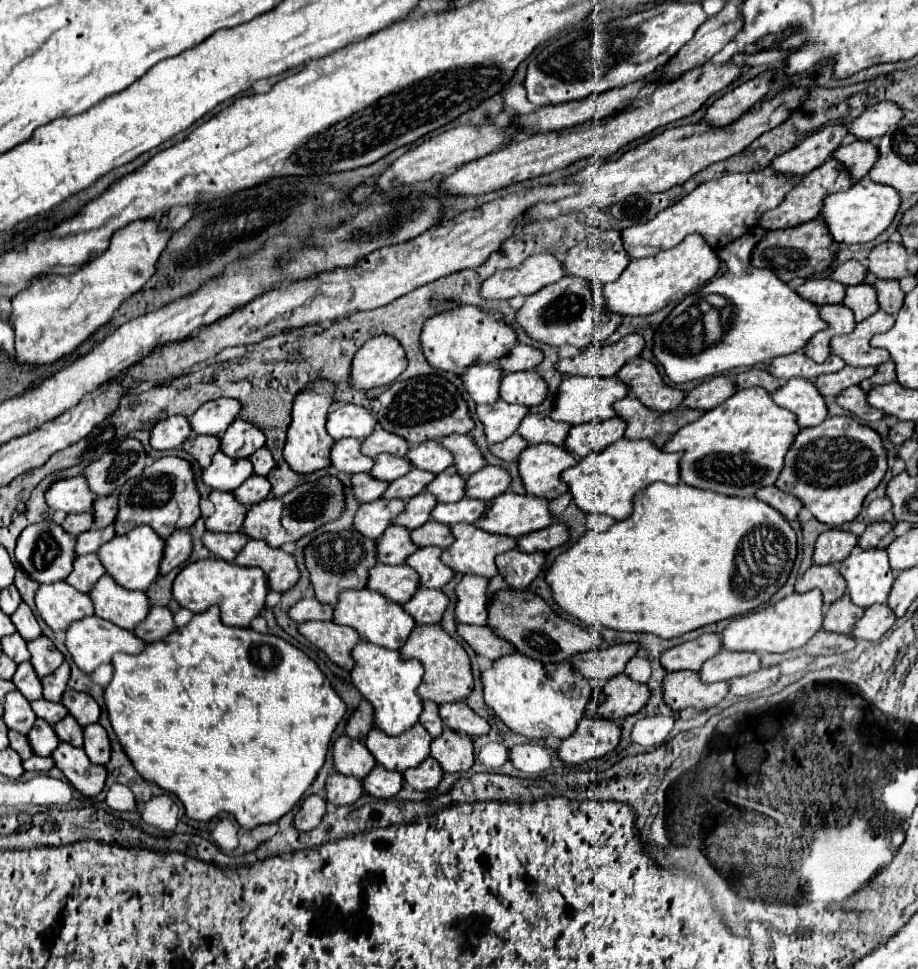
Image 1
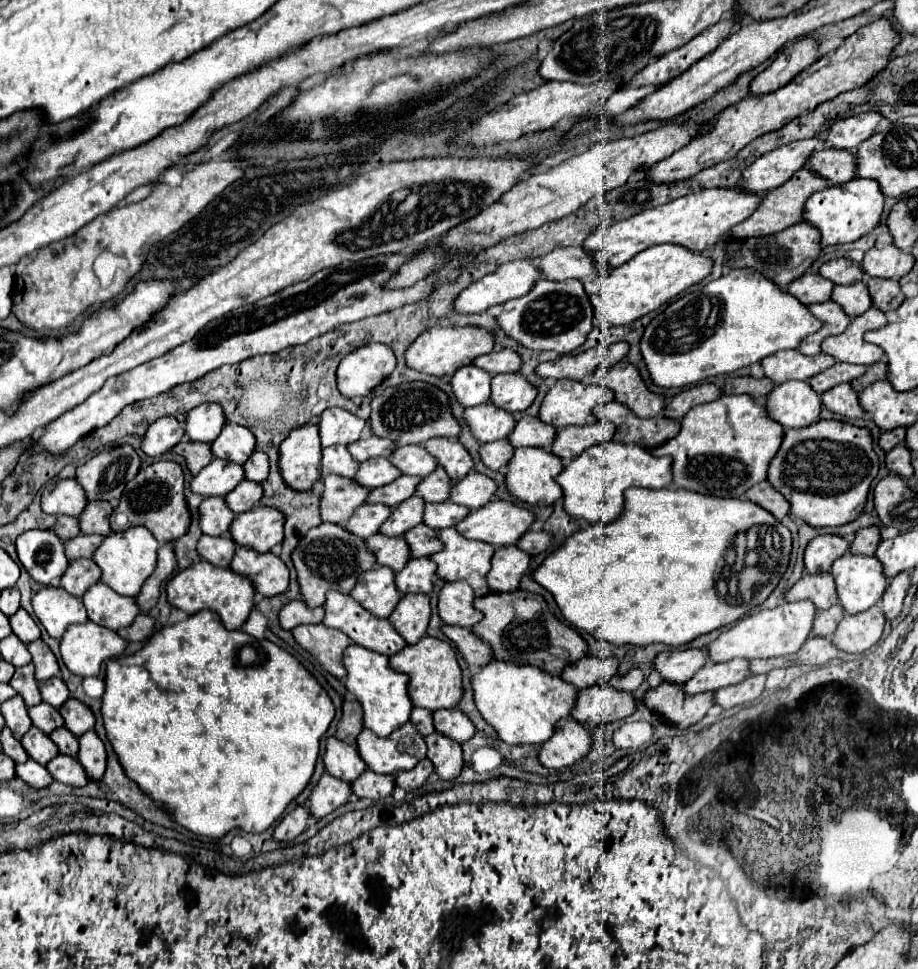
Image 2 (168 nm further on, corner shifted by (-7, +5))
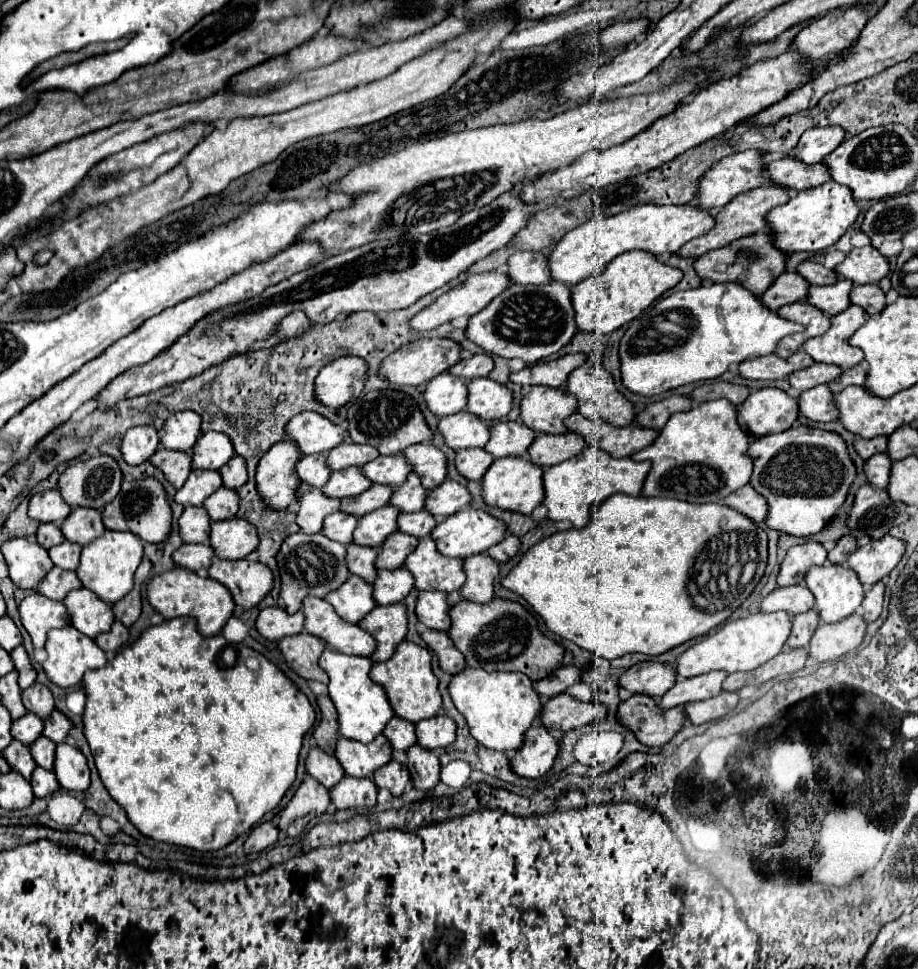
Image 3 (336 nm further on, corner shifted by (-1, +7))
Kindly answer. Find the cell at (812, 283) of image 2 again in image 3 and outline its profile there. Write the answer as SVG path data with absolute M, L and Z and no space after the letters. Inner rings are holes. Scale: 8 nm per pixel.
M782 272L774 284L760 294L760 302L766 304L768 310L776 312L780 306L784 304L792 304L792 302L804 302L806 300L806 292L808 292L808 282L802 280L802 276L798 274L790 274L790 272Z

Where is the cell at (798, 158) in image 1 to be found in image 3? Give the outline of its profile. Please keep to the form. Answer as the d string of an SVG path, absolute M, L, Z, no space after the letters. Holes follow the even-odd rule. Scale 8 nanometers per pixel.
M744 150L744 152L738 152L738 154L732 154L732 156L718 160L698 180L698 192L696 192L698 208L702 208L702 210L722 208L724 204L728 204L738 194L748 192L752 188L758 188L762 184L768 184L770 180L766 180L766 176L762 176L762 166L764 166L764 156L756 150Z

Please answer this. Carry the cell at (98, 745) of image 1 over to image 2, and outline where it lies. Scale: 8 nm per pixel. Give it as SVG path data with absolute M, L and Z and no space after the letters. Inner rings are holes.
M88 730L80 736L80 764L88 770L92 780L100 780L106 770L106 746L94 730Z

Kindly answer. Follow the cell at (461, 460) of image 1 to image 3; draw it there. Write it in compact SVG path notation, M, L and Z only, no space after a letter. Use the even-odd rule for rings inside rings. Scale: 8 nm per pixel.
M414 444L406 448L404 458L410 462L412 472L420 476L426 490L434 490L446 478L446 456L432 444Z

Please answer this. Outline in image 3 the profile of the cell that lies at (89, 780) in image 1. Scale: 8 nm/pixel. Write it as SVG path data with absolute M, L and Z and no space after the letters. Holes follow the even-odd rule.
M36 768L32 772L30 784L32 784L34 798L44 798L44 796L50 796L50 794L54 794L54 792L60 790L58 782L54 780L54 772L46 772L44 768Z

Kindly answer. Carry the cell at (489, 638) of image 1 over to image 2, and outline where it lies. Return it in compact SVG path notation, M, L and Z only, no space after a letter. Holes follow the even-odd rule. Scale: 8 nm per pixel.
M444 624L442 632L456 642L458 650L462 652L462 656L466 658L466 662L470 666L484 666L488 664L494 654L492 654L492 646L488 642L484 642L482 638L478 638L472 628L462 628L462 626L450 626Z

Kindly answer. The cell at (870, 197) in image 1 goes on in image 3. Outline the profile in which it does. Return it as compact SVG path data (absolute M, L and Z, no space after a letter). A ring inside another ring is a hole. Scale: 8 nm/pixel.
M830 180L822 186L794 194L786 204L770 210L766 214L766 222L774 248L782 252L818 252L838 242L838 238L852 226L856 216L858 206L850 196L850 188L842 188L842 184Z

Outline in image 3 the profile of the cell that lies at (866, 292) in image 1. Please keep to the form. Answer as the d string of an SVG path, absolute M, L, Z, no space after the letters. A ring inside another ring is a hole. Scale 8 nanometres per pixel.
M842 278L830 286L810 286L806 300L808 304L822 310L824 314L834 316L850 306L850 300L848 300L850 288L852 288L850 280L842 280Z

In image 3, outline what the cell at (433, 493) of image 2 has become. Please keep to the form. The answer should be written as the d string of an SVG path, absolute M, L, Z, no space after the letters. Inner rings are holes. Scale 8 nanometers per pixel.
M408 474L406 482L394 488L388 504L398 508L400 512L418 512L422 510L422 500L426 500L426 490L422 488L422 484L418 484L418 476Z

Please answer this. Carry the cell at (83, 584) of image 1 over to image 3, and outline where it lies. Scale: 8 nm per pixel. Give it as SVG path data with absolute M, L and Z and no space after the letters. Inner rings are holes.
M52 568L40 582L40 586L36 588L36 592L40 592L42 596L50 598L50 600L58 600L62 602L66 598L66 594L70 590L80 588L82 582L78 580L76 572L62 572L60 568Z

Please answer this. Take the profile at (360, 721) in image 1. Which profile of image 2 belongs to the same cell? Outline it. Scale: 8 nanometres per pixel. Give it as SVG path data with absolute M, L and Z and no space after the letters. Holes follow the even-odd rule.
M346 700L344 702L344 714L342 720L338 722L338 732L336 736L348 744L352 744L356 740L356 736L362 732L364 728L364 714L362 714L362 706L360 702L352 702Z

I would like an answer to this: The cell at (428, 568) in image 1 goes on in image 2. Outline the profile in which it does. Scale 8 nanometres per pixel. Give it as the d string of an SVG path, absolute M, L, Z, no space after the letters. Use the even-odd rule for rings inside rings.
M430 556L410 558L404 570L396 574L396 586L404 594L412 592L430 594L434 588L434 578L436 578L436 564L430 560Z

